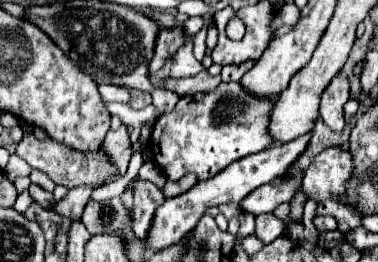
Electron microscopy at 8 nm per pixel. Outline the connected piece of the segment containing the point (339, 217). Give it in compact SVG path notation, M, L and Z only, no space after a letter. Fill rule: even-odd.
M331 199L318 202L316 216L326 214L336 218L338 230L342 233L353 230L361 225L362 217L355 207L338 204ZM328 207L330 208L328 209Z

